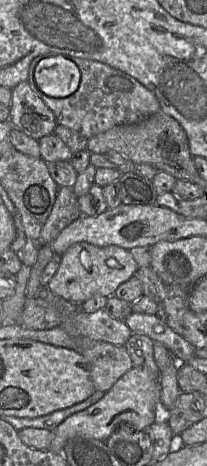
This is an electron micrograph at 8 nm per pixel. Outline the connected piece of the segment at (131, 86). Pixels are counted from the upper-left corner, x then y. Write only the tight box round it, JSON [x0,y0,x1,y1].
[27,54,160,139]

